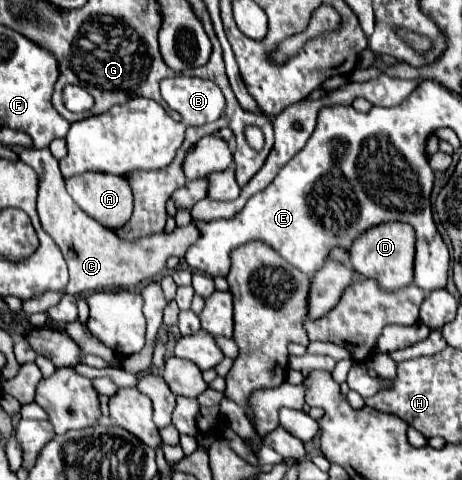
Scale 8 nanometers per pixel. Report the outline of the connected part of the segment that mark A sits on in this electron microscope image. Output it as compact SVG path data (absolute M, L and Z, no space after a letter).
M81 174L77 178L65 180L65 184L67 184L67 192L81 206L81 210L87 212L91 218L95 218L97 222L101 222L101 226L115 230L121 228L131 218L133 196L125 178L117 178L109 174Z

